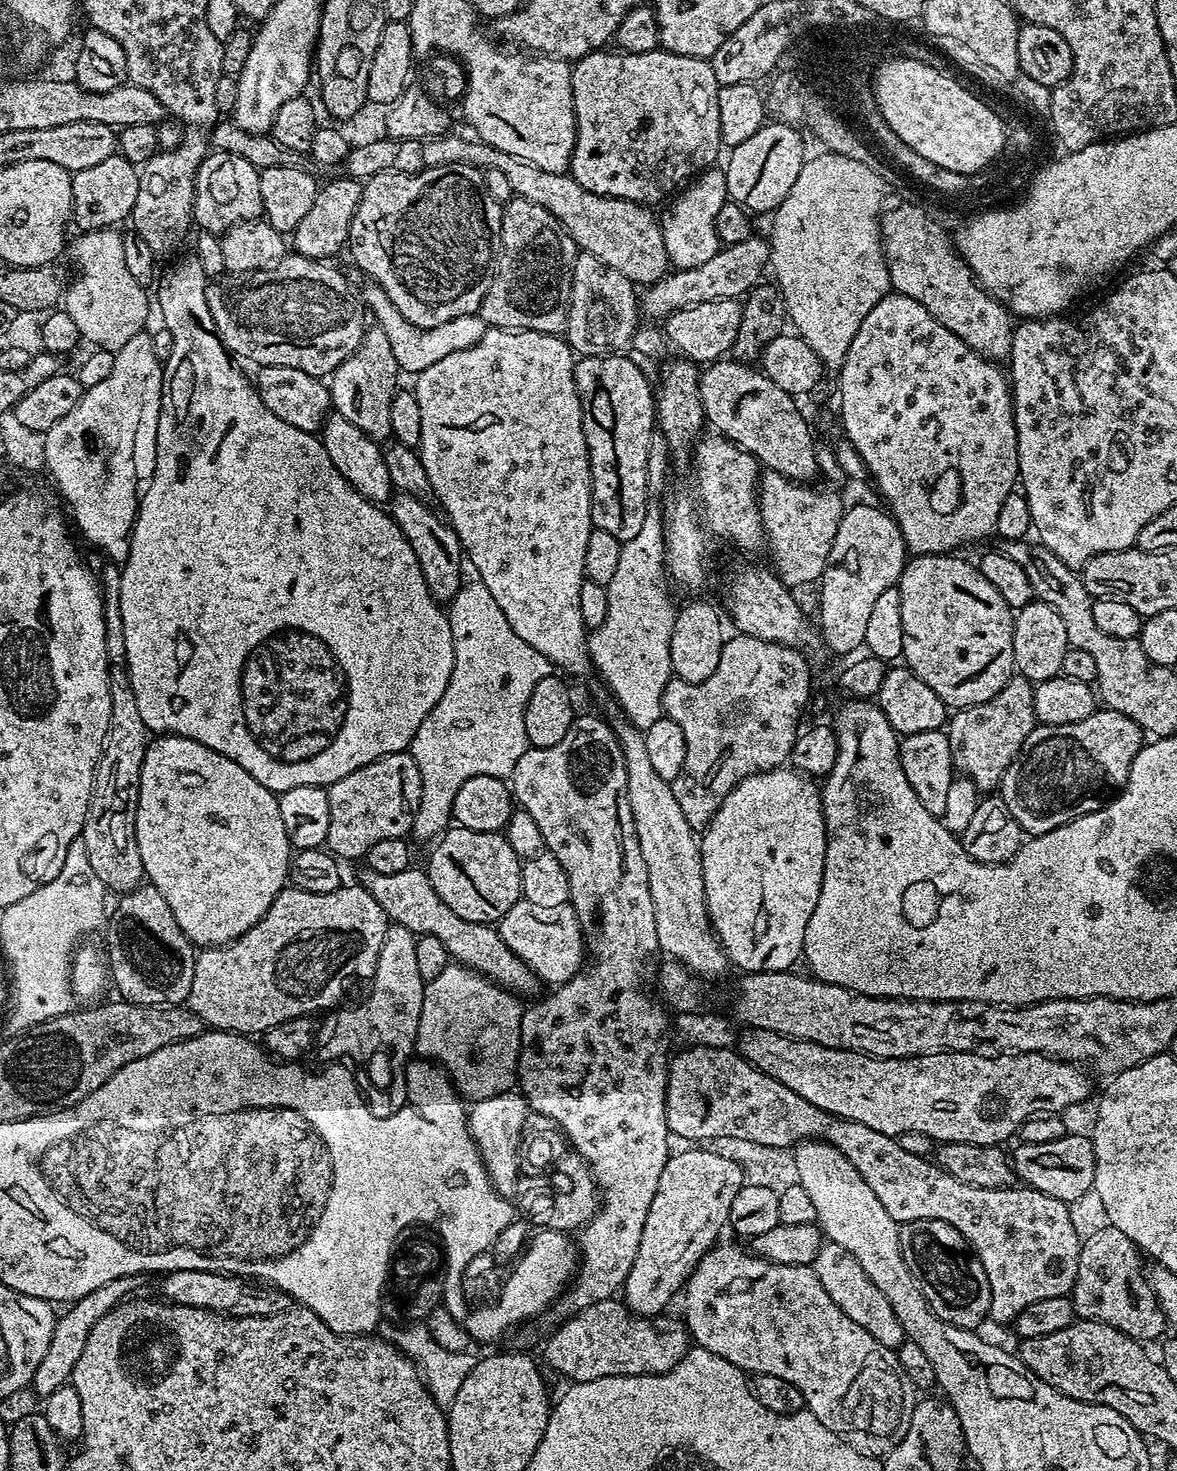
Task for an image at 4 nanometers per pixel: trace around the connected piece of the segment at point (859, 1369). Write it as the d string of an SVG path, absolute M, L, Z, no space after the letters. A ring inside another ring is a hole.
M720 1242L709 1248L697 1261L688 1279L684 1281L682 1300L683 1296L684 1317L682 1317L682 1323L688 1329L691 1343L695 1347L710 1350L710 1354L718 1354L718 1358L726 1358L726 1362L730 1362L744 1374L759 1374L761 1376L774 1374L774 1378L782 1378L786 1382L790 1382L790 1386L794 1386L798 1390L798 1394L802 1394L804 1408L812 1412L814 1418L818 1418L818 1422L822 1422L822 1426L826 1426L826 1430L838 1434L848 1444L859 1448L861 1452L887 1454L898 1442L902 1442L902 1438L910 1430L912 1415L918 1403L918 1389L912 1385L910 1378L906 1378L900 1365L899 1355L893 1349L882 1346L882 1342L878 1342L878 1338L874 1338L874 1334L862 1330L862 1326L858 1326L858 1322L854 1322L850 1318L846 1318L846 1314L842 1314L839 1306L822 1290L822 1284L818 1282L816 1272L811 1266L775 1264L765 1260L755 1251L749 1250L747 1252L740 1244L722 1244Z

